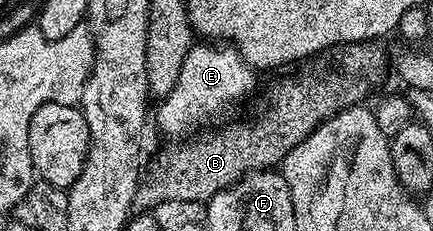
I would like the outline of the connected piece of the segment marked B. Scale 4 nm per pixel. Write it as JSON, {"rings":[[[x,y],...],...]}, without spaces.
{"rings":[[[358,42],[344,45],[336,53],[337,69],[333,76],[305,76],[301,84],[297,80],[285,80],[274,86],[269,92],[269,112],[261,112],[254,120],[245,120],[242,124],[229,124],[218,132],[209,132],[198,140],[185,138],[180,142],[173,142],[170,148],[165,148],[149,164],[149,169],[144,169],[143,179],[138,183],[137,192],[133,195],[132,207],[137,210],[153,210],[156,204],[169,204],[178,200],[181,204],[193,204],[196,200],[207,202],[216,192],[229,188],[237,180],[241,180],[249,172],[273,170],[284,160],[285,155],[303,138],[307,138],[315,131],[324,120],[331,118],[345,108],[355,108],[362,103],[361,100],[385,76],[387,68],[387,54],[377,42]]]}

